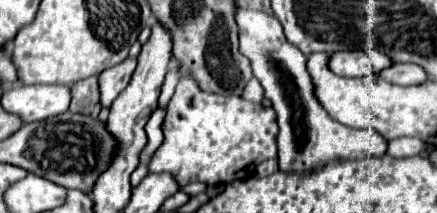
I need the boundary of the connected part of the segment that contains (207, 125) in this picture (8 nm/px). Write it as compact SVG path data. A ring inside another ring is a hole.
M184 72L170 100L170 108L162 124L164 142L160 144L156 154L152 154L148 162L148 170L176 174L180 186L196 181L204 182L204 184L230 184L234 180L248 178L254 174L254 168L260 162L276 158L276 136L279 132L276 121L276 112L272 108L264 108L262 104L248 102L240 96L208 94L196 86L196 80L192 78L192 74Z

